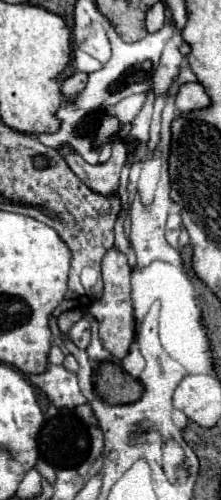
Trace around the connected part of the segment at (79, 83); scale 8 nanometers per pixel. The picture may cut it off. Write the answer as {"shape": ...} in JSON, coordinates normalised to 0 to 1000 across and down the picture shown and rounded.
{"shape":[[[339,144],[330,152],[312,152],[312,156],[285,164],[276,184],[285,184],[294,192],[339,192],[339,188],[357,188],[357,184],[385,176],[385,168],[394,168],[394,148],[385,148],[385,144]]]}

